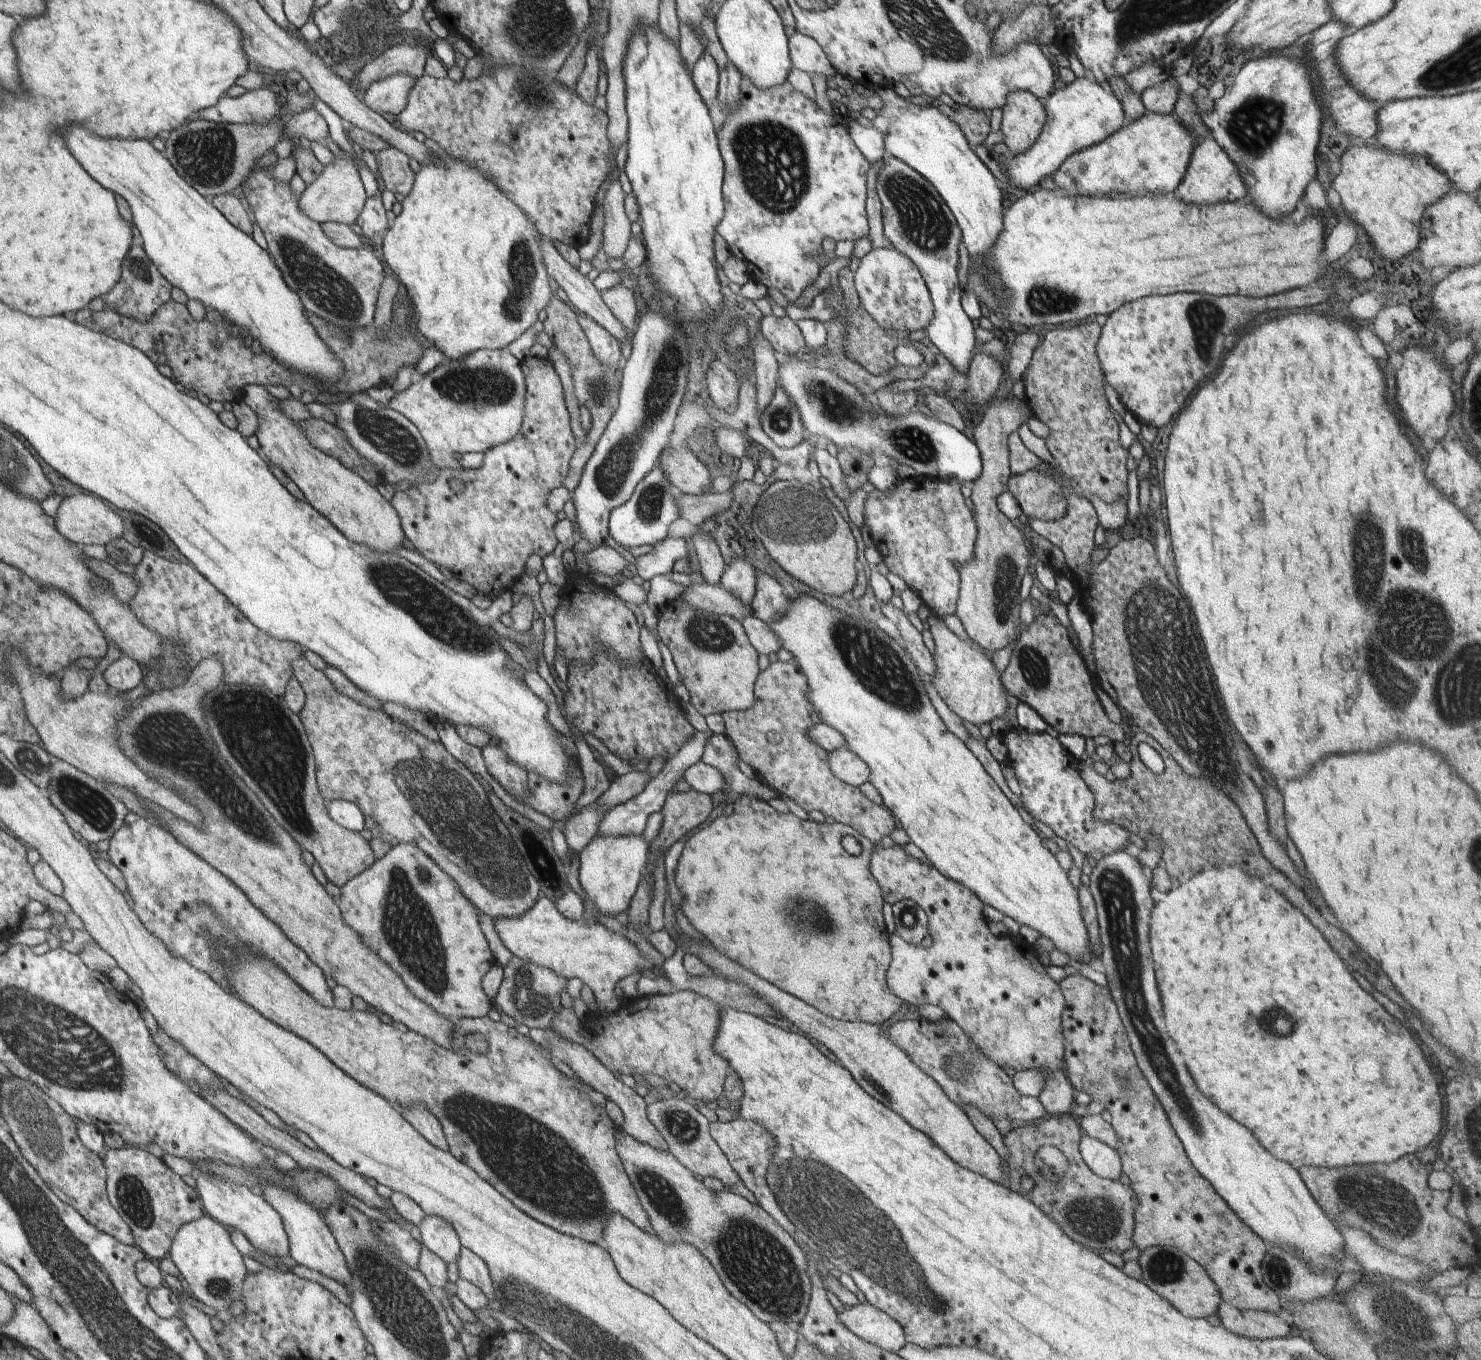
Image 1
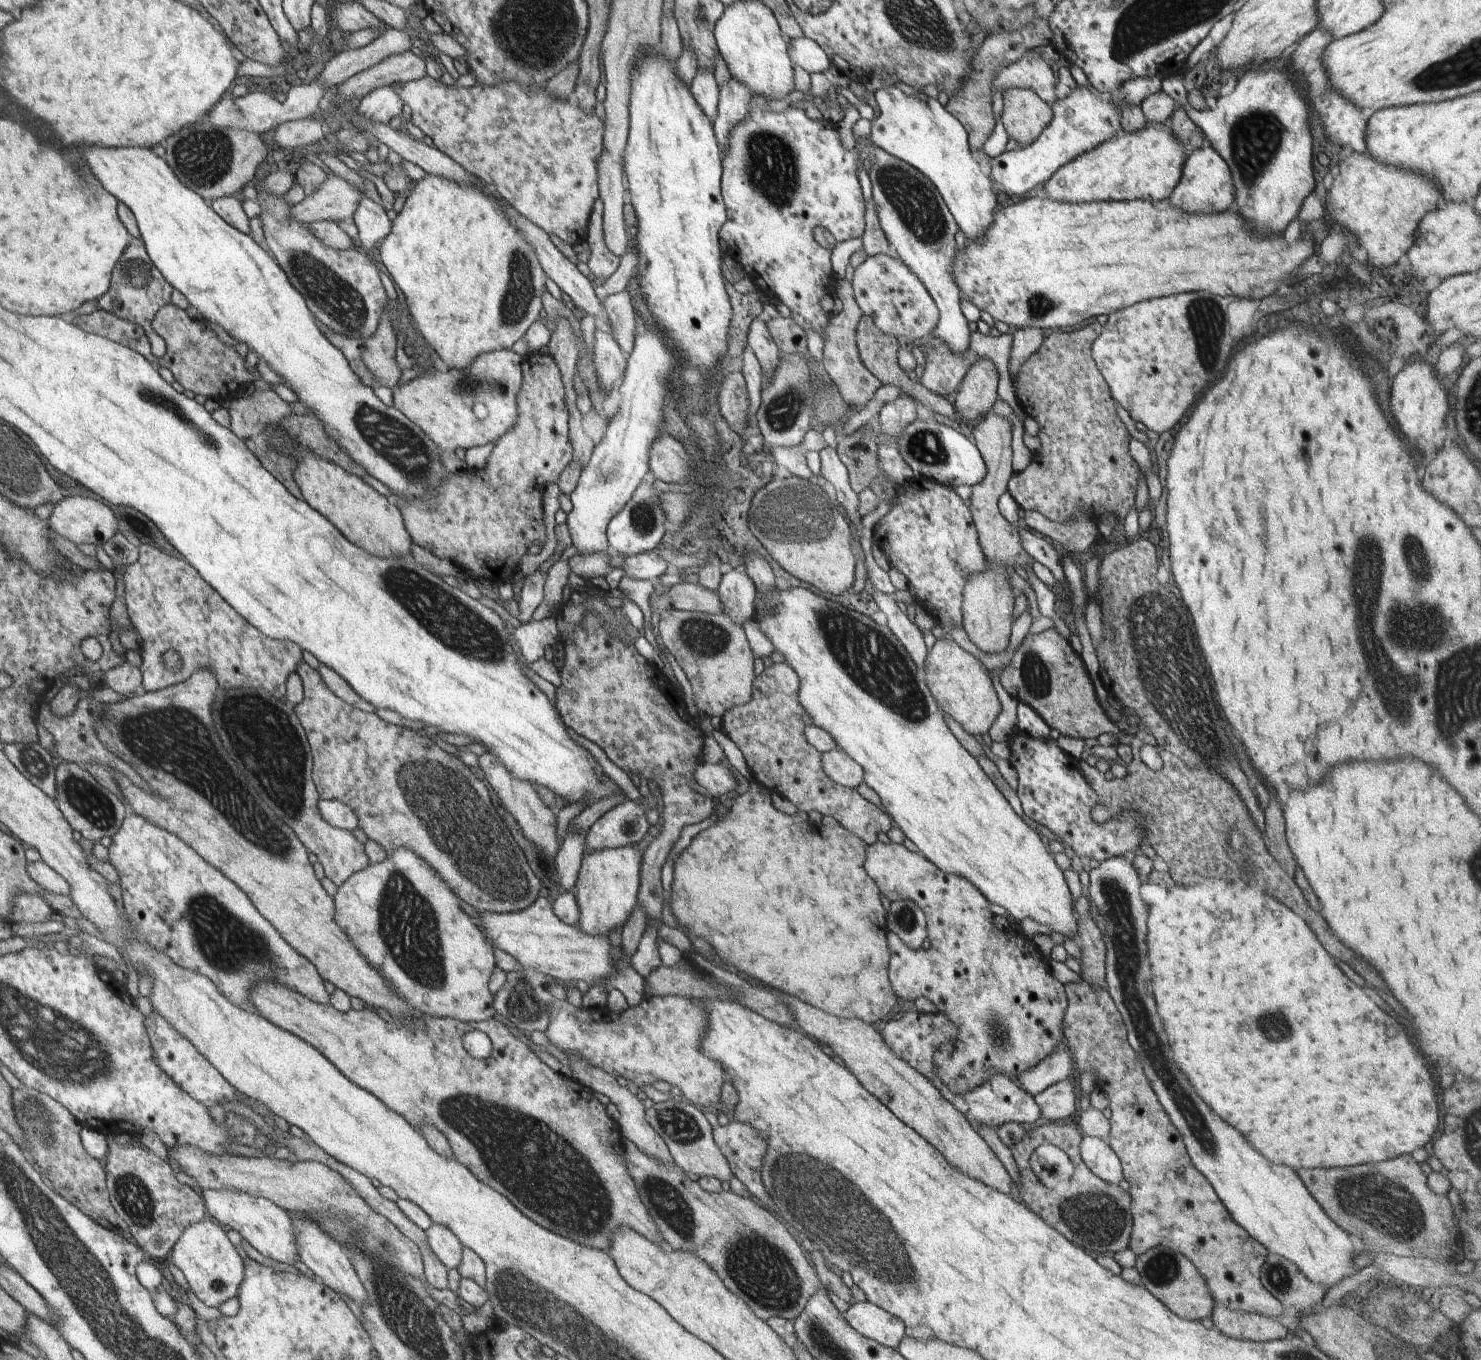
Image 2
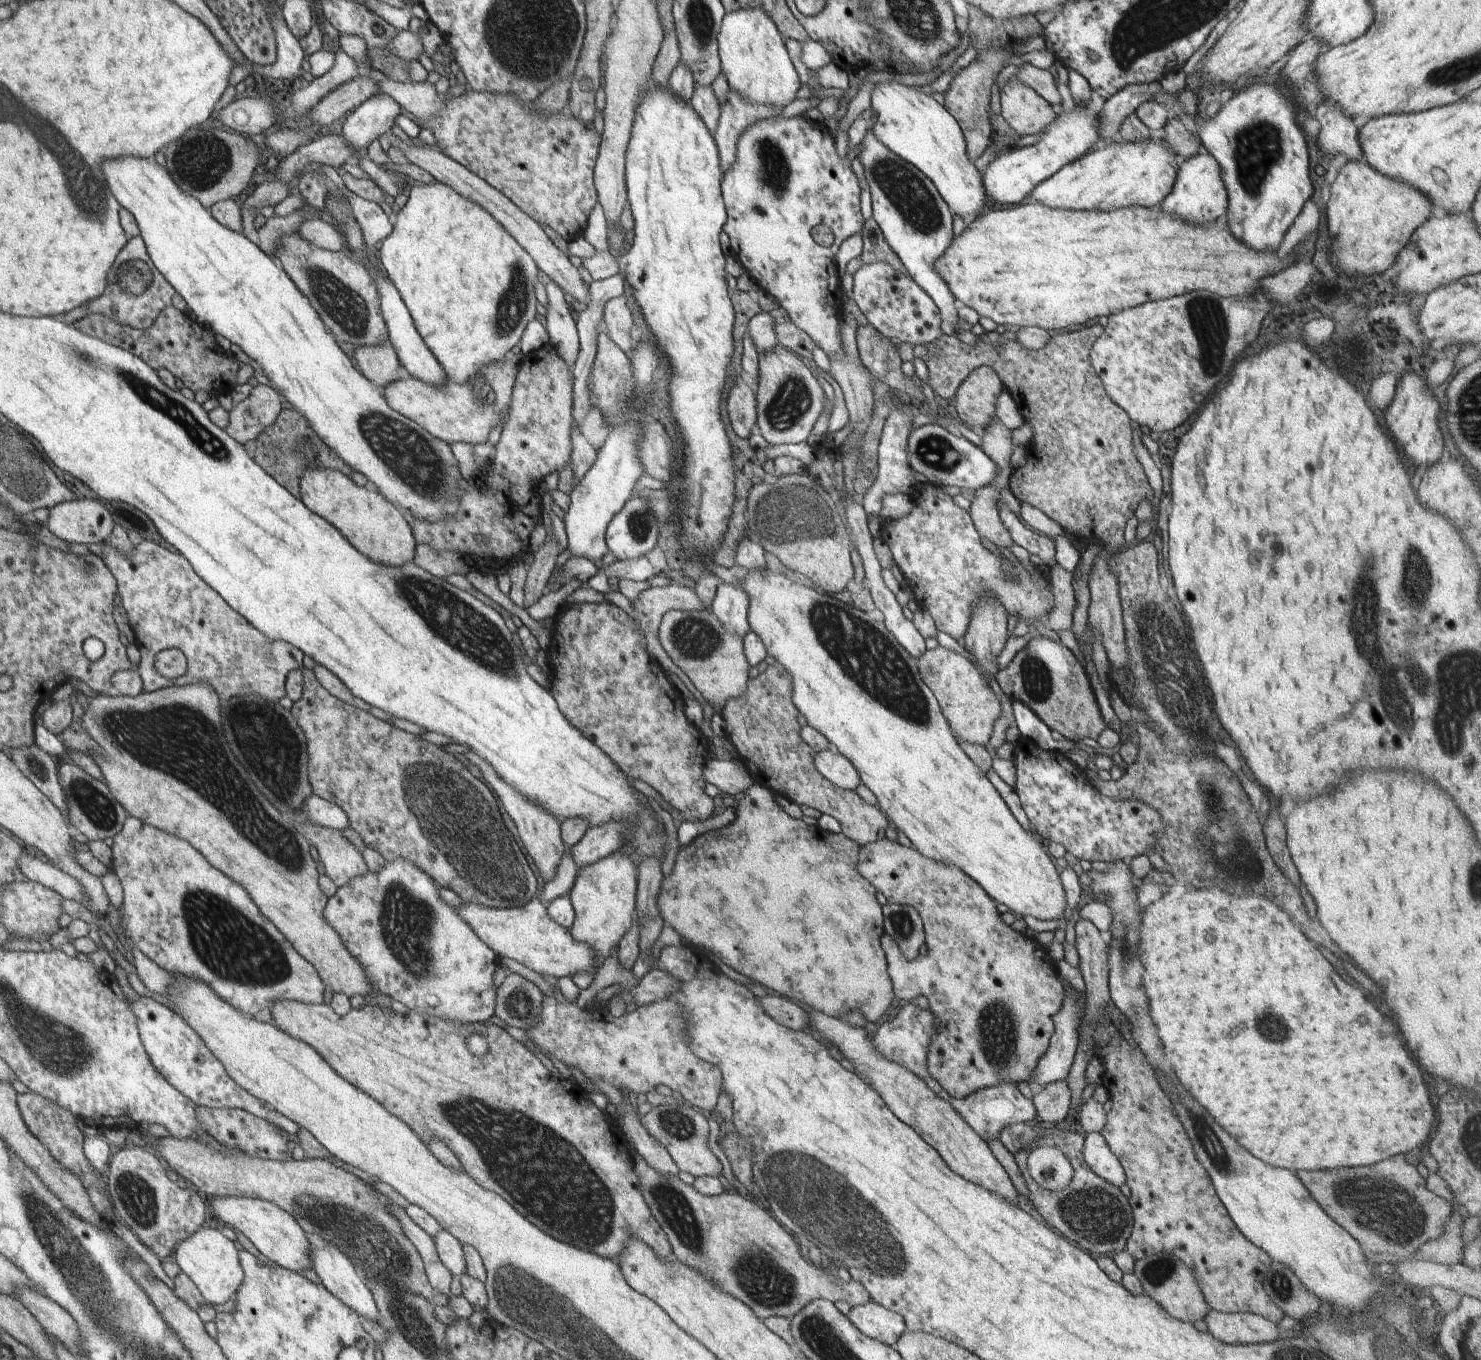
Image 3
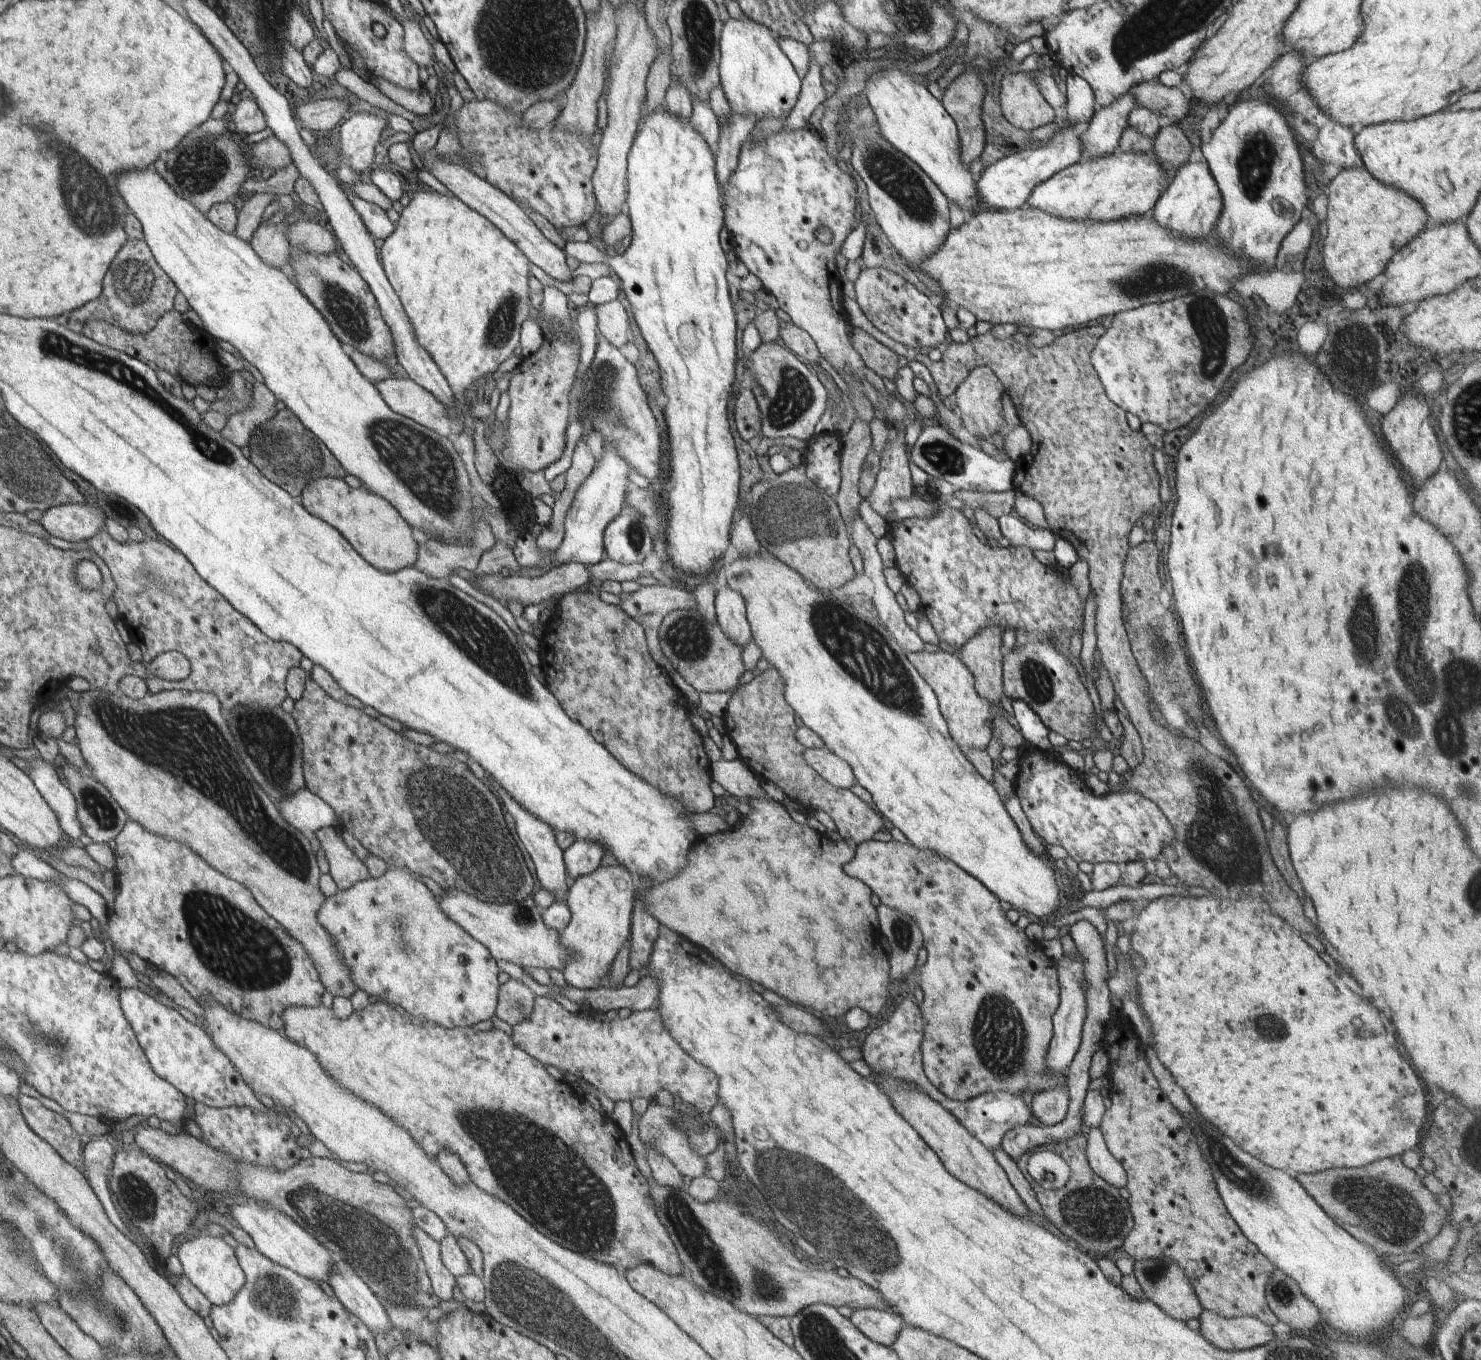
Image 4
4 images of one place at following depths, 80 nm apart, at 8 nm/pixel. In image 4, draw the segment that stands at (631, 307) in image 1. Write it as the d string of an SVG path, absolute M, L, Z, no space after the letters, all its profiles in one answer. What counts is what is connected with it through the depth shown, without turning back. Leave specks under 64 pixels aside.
M618 299L608 301L595 308L598 330L602 337L609 340L617 349L622 348L628 340L630 318Z

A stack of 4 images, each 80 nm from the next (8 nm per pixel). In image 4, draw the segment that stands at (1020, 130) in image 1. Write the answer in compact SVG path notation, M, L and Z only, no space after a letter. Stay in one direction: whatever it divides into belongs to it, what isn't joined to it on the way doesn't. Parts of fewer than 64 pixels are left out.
M1007 72L999 98L1004 118L1020 130L1031 133L1056 121L1055 111L1040 94L1031 72Z

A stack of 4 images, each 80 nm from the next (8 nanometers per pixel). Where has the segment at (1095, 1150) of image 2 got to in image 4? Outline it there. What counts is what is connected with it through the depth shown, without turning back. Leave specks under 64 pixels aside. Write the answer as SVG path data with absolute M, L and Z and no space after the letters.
M1099 1128L1086 1131L1086 1136L1086 1158L1092 1171L1114 1188L1127 1186L1126 1172L1111 1154Z

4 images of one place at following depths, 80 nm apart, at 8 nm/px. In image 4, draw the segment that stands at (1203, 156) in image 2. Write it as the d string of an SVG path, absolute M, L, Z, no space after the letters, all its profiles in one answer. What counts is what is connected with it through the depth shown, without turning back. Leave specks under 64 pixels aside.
M1187 162L1177 169L1151 214L1158 220L1158 224L1166 226L1176 236L1184 236L1184 240L1196 240L1214 235L1213 230L1220 218L1222 206L1224 202L1220 188L1210 172L1208 162Z

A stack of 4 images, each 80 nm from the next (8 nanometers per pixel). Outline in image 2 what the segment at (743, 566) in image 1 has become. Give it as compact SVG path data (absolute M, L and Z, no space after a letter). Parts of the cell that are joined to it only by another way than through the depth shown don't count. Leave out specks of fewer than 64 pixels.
M733 569L722 575L717 595L722 615L726 615L734 624L743 628L745 622L754 618L757 590L744 569Z

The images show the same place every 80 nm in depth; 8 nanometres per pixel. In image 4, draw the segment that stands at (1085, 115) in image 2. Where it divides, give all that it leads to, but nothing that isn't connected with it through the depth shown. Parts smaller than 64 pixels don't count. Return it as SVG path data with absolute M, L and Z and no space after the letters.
M1064 125L1048 142L1027 150L1020 150L1017 154L1006 156L985 168L976 183L980 201L996 210L1006 211L1023 207L1038 184L1045 182L1060 170L1081 161L1082 146L1084 146L1080 140L1081 133L1080 125Z

